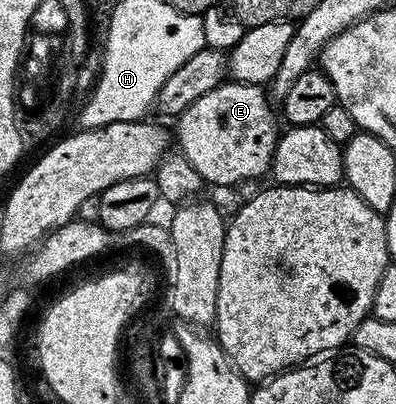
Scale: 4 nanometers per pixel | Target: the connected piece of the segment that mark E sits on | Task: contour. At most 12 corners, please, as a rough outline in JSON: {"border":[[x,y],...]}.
{"border":[[224,80],[177,119],[203,183],[267,177],[275,117],[262,85]]}

